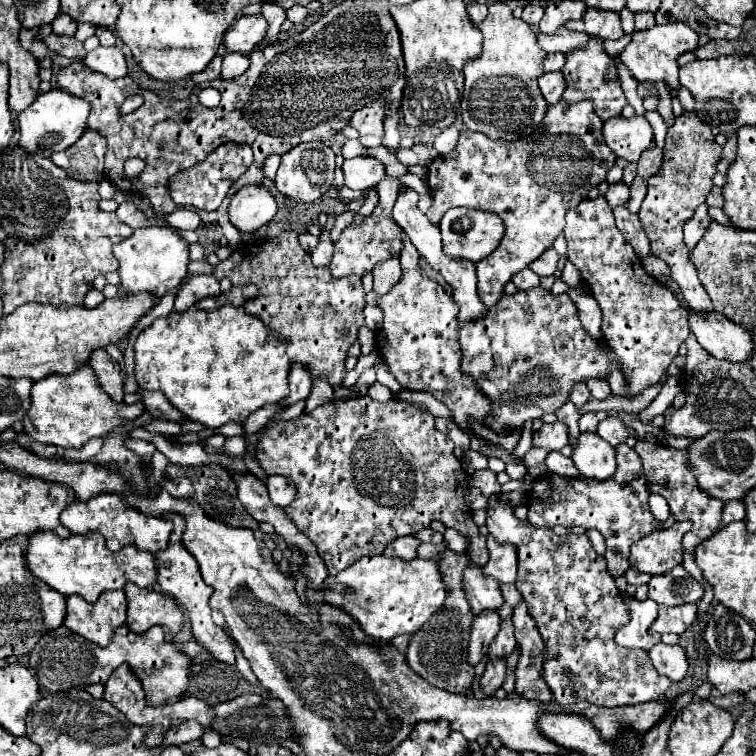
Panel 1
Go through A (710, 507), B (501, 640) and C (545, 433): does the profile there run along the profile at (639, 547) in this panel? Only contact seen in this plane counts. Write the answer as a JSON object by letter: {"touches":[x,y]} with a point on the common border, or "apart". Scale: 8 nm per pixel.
{"A":{"touches":[684,520]},"B":"apart","C":"apart"}

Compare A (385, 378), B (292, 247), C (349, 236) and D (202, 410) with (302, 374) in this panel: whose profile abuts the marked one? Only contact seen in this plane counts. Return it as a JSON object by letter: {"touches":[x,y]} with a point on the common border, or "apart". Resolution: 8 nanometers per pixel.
{"A":"apart","B":{"touches":[306,367]},"C":"apart","D":{"touches":[287,384]}}

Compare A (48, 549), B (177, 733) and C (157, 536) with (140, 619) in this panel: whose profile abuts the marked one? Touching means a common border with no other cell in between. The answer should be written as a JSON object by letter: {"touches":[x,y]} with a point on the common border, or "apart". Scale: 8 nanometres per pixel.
{"A":{"touches":[136,585]},"B":"apart","C":"apart"}

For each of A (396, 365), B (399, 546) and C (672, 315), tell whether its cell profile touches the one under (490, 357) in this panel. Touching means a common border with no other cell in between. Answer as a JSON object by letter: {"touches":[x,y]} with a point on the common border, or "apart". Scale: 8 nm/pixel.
{"A":{"touches":[470,377]},"B":"apart","C":{"touches":[613,354]}}

